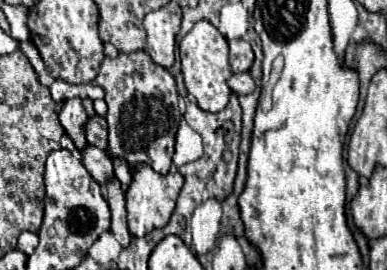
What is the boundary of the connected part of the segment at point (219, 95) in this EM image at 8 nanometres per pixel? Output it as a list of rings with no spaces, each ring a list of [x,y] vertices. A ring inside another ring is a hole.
[[[198,21],[192,31],[180,41],[180,57],[182,57],[182,75],[184,85],[190,95],[198,101],[198,107],[208,113],[218,113],[228,105],[230,87],[228,79],[232,75],[228,65],[228,41],[226,37],[208,21]]]

